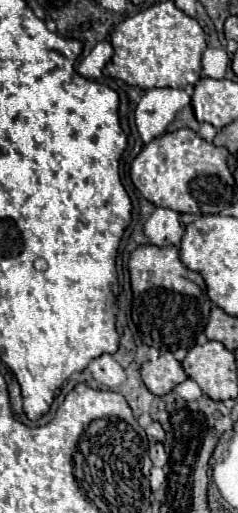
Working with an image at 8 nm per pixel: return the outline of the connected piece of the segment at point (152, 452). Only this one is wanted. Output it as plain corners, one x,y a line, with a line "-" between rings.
153,443
149,447
149,457
151,457
151,461
153,461
155,467
163,467
167,463
167,453
163,449
163,443

